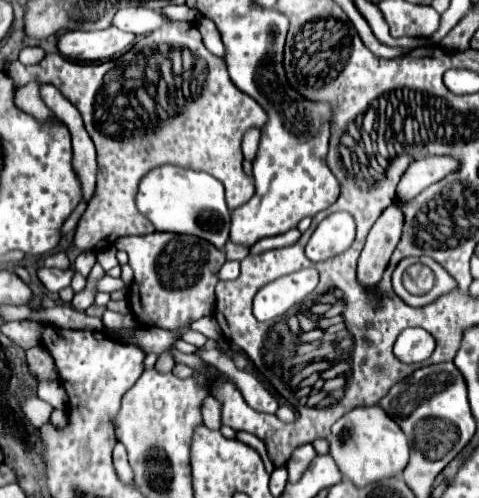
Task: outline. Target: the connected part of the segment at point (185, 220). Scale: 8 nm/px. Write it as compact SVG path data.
M180 166L154 168L142 178L136 204L138 210L154 224L156 230L200 236L214 244L218 250L222 250L228 240L230 212L224 200L224 186L210 174Z

